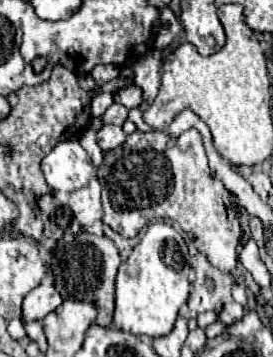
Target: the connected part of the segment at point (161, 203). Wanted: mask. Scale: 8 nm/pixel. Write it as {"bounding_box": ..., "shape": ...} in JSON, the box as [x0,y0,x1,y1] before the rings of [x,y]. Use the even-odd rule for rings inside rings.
{"bounding_box":[97,128,241,272],"shape":[[[191,128],[183,132],[181,136],[177,136],[173,146],[169,144],[169,140],[171,136],[167,132],[135,130],[133,134],[127,136],[125,146],[105,152],[103,168],[101,166],[97,168],[97,178],[103,186],[103,212],[105,212],[103,222],[111,226],[115,232],[119,232],[121,236],[135,238],[139,230],[147,224],[147,220],[171,218],[181,224],[181,228],[187,232],[195,248],[201,254],[205,254],[213,266],[217,266],[223,272],[231,272],[237,266],[237,244],[241,240],[241,226],[239,226],[233,196],[223,186],[223,182],[211,174],[211,168],[207,164],[207,152],[199,130]]]}

